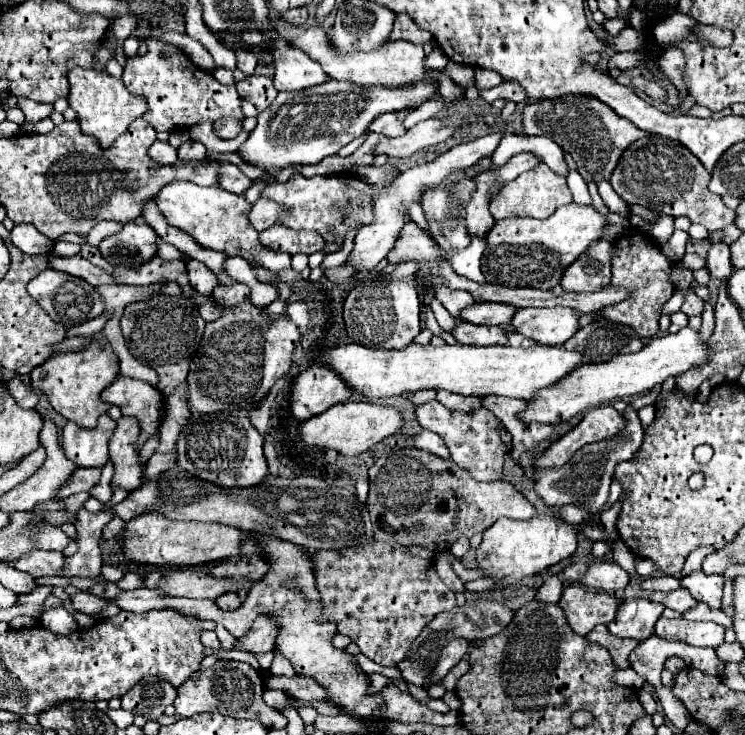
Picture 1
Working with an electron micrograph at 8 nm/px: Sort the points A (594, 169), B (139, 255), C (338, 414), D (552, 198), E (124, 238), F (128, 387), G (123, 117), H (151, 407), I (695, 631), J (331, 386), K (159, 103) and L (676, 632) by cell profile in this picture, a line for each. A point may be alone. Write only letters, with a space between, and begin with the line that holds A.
A
B E
C
D
F H
G
I L
J
K

